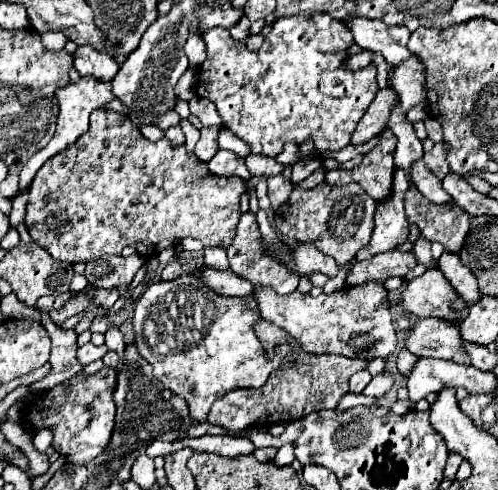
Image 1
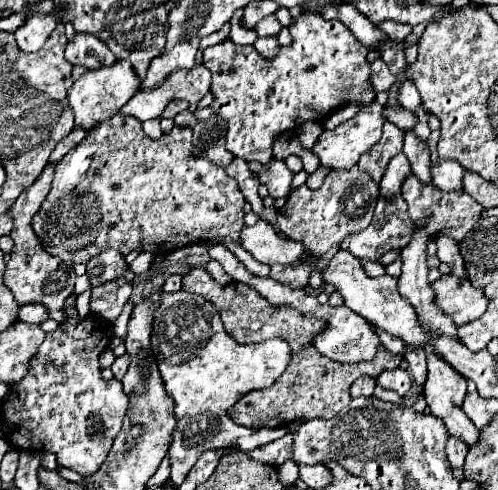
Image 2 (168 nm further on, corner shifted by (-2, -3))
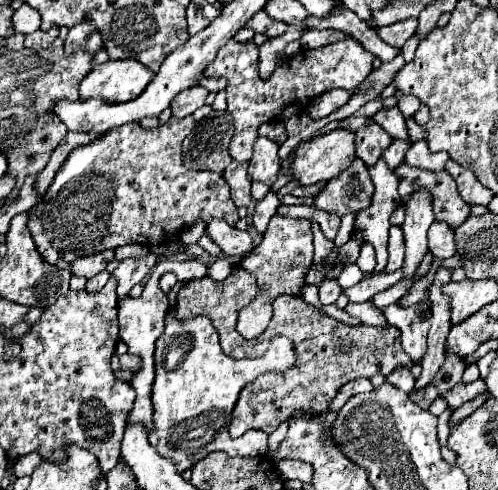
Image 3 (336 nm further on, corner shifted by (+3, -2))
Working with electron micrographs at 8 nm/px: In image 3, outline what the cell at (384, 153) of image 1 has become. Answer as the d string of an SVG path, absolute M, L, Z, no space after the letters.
M368 121L356 131L356 155L366 163L372 165L380 159L382 151L392 143L392 137L378 127L374 121Z

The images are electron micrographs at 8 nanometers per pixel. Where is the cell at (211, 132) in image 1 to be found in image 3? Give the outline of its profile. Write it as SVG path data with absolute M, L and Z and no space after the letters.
M210 111L208 117L196 121L190 135L184 139L182 145L182 161L188 169L208 169L216 173L224 173L224 169L230 165L232 157L228 155L228 141L234 135L234 123L232 117L226 111Z

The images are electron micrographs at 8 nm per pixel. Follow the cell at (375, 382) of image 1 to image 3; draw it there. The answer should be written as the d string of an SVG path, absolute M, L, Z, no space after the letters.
M398 367L398 369L394 369L386 379L388 379L394 387L402 389L404 393L412 393L414 383L416 383L416 377L410 373L408 367Z

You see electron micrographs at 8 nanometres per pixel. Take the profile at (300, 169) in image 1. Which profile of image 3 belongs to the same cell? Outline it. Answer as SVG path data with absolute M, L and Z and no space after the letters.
M270 191L262 201L256 203L256 209L252 215L252 225L258 233L266 231L270 219L276 215L276 209L278 209L278 195L274 191Z

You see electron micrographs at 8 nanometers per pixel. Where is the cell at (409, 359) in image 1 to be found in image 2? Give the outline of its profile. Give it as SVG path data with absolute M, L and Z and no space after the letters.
M377 328L377 332L379 332L379 338L381 338L381 344L383 344L389 352L399 354L399 356L403 356L403 354L405 354L405 344L403 344L401 340L397 340L395 336L389 336L387 332L381 332L379 328Z

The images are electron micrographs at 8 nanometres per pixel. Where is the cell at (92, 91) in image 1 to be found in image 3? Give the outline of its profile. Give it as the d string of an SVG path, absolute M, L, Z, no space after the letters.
M118 59L96 65L90 75L80 83L80 99L100 97L110 103L126 103L128 99L136 99L142 95L144 87L148 87L154 71L148 71L136 59Z

